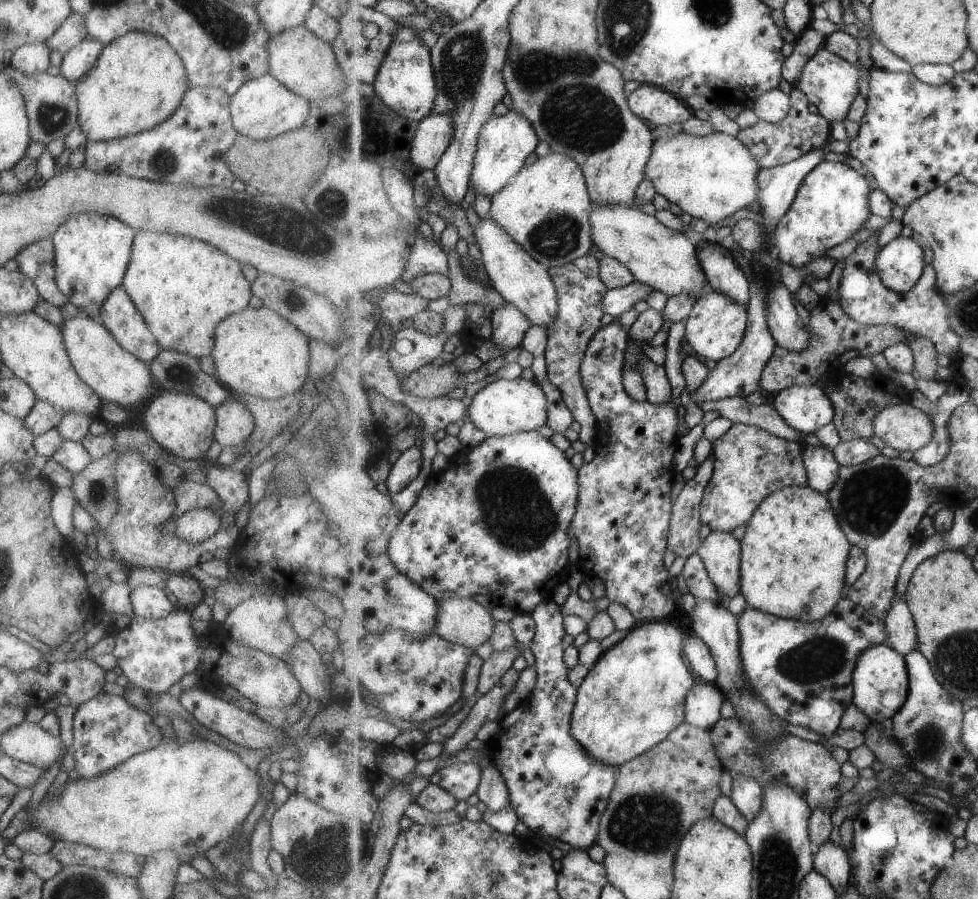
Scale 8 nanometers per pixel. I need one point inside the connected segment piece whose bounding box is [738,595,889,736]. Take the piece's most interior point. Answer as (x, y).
(804, 671)

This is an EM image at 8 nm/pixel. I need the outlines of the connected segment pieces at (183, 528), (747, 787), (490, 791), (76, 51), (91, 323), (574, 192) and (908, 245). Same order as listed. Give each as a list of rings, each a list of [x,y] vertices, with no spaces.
[[[191,509],[174,523],[174,535],[188,543],[211,538],[220,528],[220,518],[208,509]]]
[[[737,777],[733,780],[731,798],[745,815],[749,822],[753,822],[764,805],[764,788],[759,781],[747,777]]]
[[[492,760],[482,768],[482,781],[477,795],[487,808],[495,812],[511,805],[506,778]]]
[[[91,37],[78,42],[62,55],[61,64],[58,66],[59,74],[75,83],[95,64],[95,59],[99,56],[102,46],[102,43]]]
[[[77,316],[65,319],[59,328],[71,366],[80,380],[103,402],[109,401],[130,410],[130,407],[139,406],[153,396],[155,384],[151,380],[149,364],[121,348],[101,322]]]
[[[550,151],[533,164],[526,164],[519,174],[509,181],[491,200],[489,216],[502,225],[536,261],[547,269],[560,267],[589,253],[595,248],[592,238],[591,211],[594,209],[583,169],[569,157]]]
[[[895,237],[881,248],[876,265],[885,286],[900,293],[913,289],[927,266],[925,246],[911,237]]]

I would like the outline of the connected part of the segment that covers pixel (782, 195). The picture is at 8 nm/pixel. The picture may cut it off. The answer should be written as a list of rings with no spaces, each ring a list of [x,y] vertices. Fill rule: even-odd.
[[[827,145],[815,149],[796,161],[780,167],[762,167],[758,174],[758,185],[761,187],[759,203],[764,216],[763,226],[774,234],[780,220],[791,208],[799,187],[806,176],[820,163],[828,152]]]

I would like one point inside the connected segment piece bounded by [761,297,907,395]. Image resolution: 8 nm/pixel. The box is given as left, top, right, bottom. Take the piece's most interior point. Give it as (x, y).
(835, 335)

